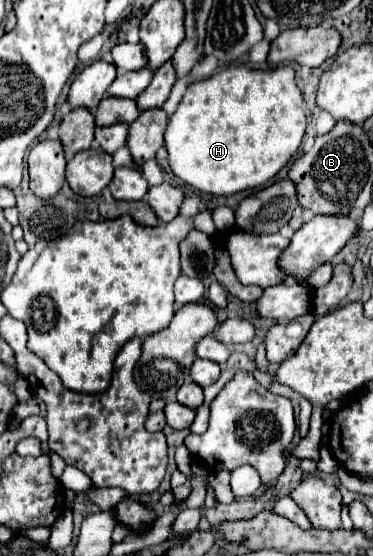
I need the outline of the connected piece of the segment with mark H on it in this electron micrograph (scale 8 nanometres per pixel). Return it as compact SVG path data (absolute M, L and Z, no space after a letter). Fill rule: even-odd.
M240 65L222 69L210 79L188 85L176 113L170 117L164 143L176 177L200 191L212 195L230 195L270 181L300 147L306 123L304 97L296 85L296 71L290 65L280 65L266 71Z

